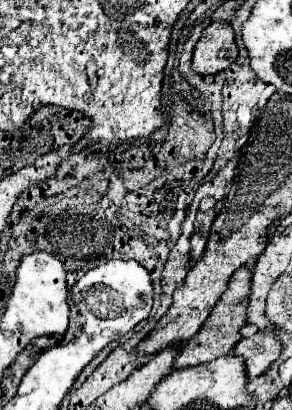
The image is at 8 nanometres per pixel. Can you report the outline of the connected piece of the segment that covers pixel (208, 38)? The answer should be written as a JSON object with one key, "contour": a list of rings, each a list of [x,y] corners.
{"contour":[[[215,21],[205,31],[195,45],[193,71],[201,75],[219,73],[237,59],[235,33],[227,21]]]}

